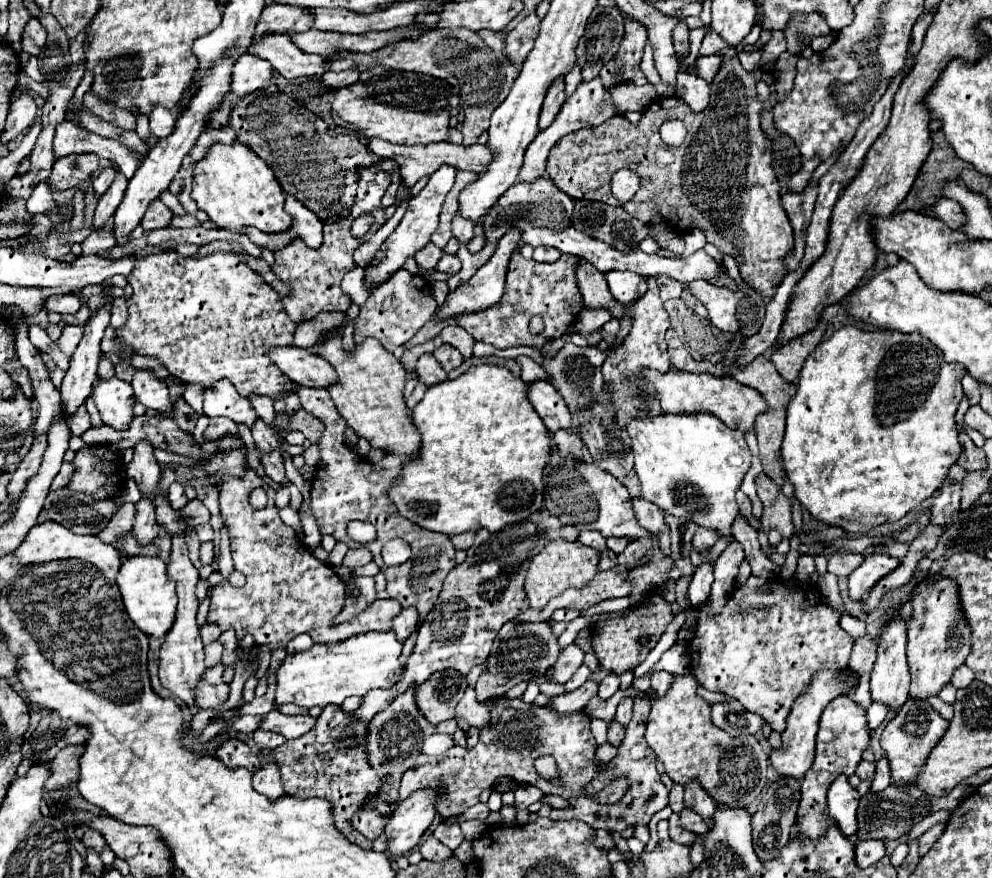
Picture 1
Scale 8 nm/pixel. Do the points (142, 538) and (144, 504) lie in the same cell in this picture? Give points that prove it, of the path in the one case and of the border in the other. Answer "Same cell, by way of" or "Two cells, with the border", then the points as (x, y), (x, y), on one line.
Same cell, by way of (140, 530)

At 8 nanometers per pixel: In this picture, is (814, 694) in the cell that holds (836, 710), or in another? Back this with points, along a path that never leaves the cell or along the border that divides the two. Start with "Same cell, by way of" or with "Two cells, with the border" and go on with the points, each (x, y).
Two cells, with the border (801, 781), (807, 774), (807, 771), (813, 766), (816, 757), (816, 738), (823, 711), (833, 699), (843, 695), (851, 695)

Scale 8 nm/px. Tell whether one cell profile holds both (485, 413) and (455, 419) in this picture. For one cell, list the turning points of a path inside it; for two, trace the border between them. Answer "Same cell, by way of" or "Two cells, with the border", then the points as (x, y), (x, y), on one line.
Same cell, by way of (470, 416)

